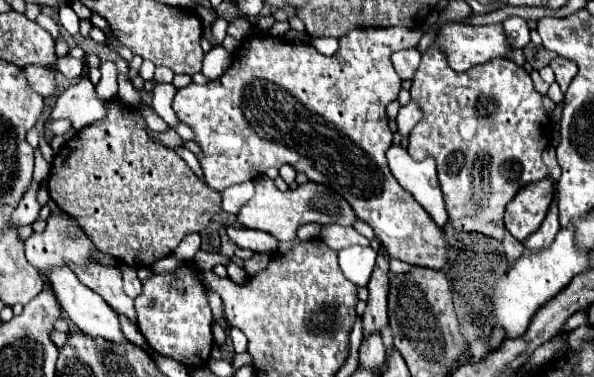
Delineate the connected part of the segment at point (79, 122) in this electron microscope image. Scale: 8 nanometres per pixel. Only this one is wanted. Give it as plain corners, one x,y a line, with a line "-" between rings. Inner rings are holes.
86,59
82,75
82,80
77,85
69,87
58,97
50,113
50,119
70,119
76,131
92,125
106,115
105,101
96,97
95,86
87,77

